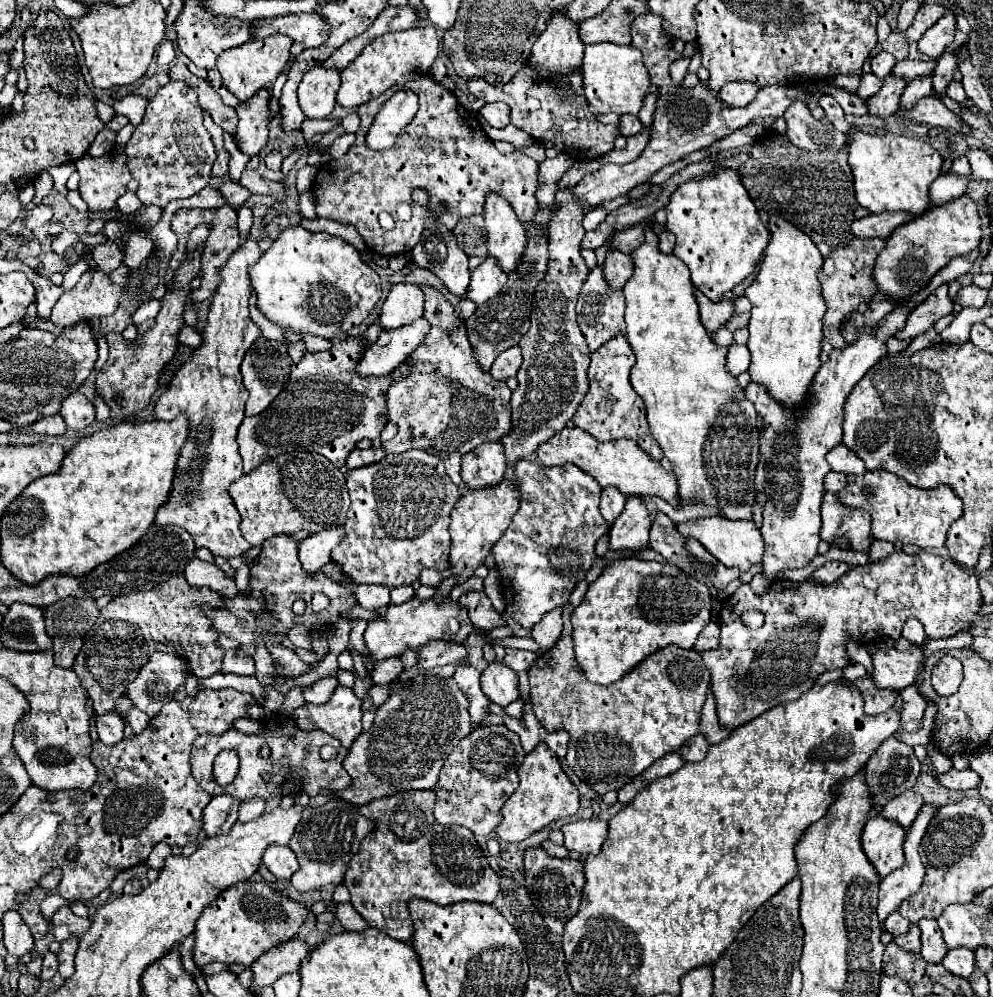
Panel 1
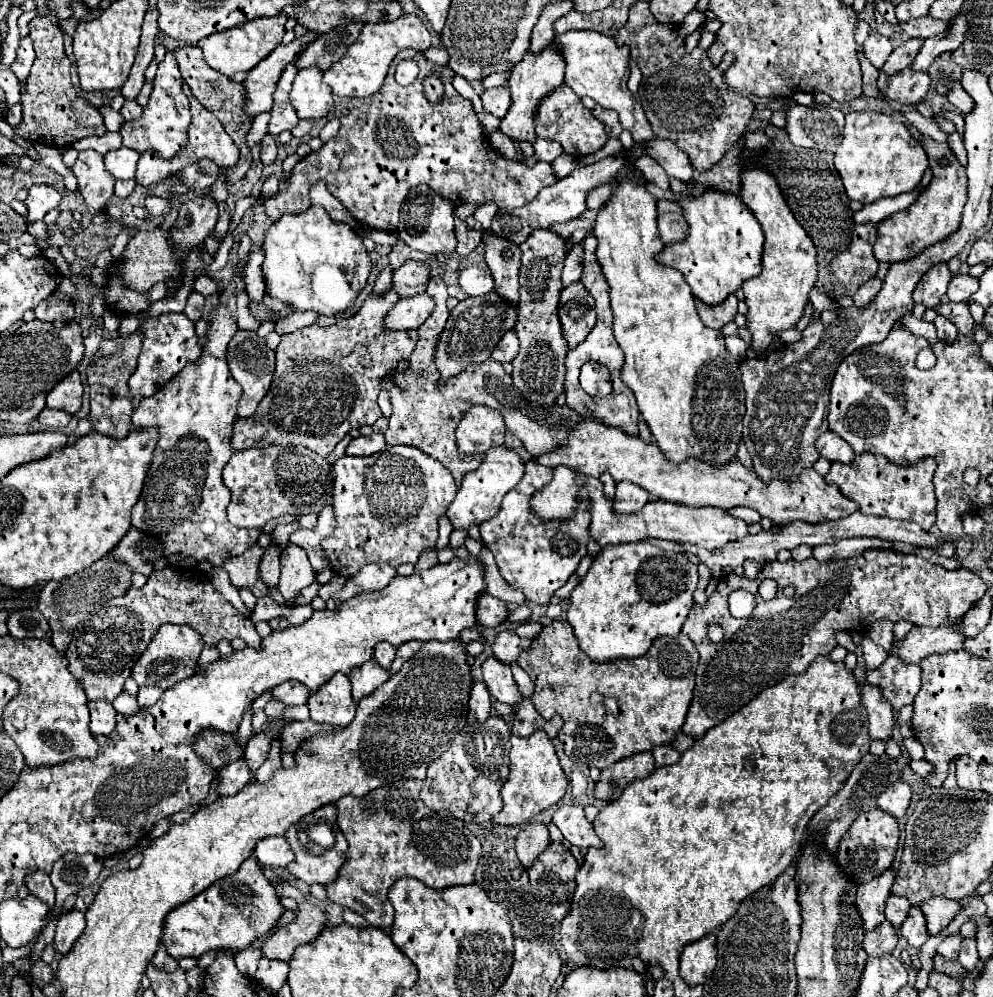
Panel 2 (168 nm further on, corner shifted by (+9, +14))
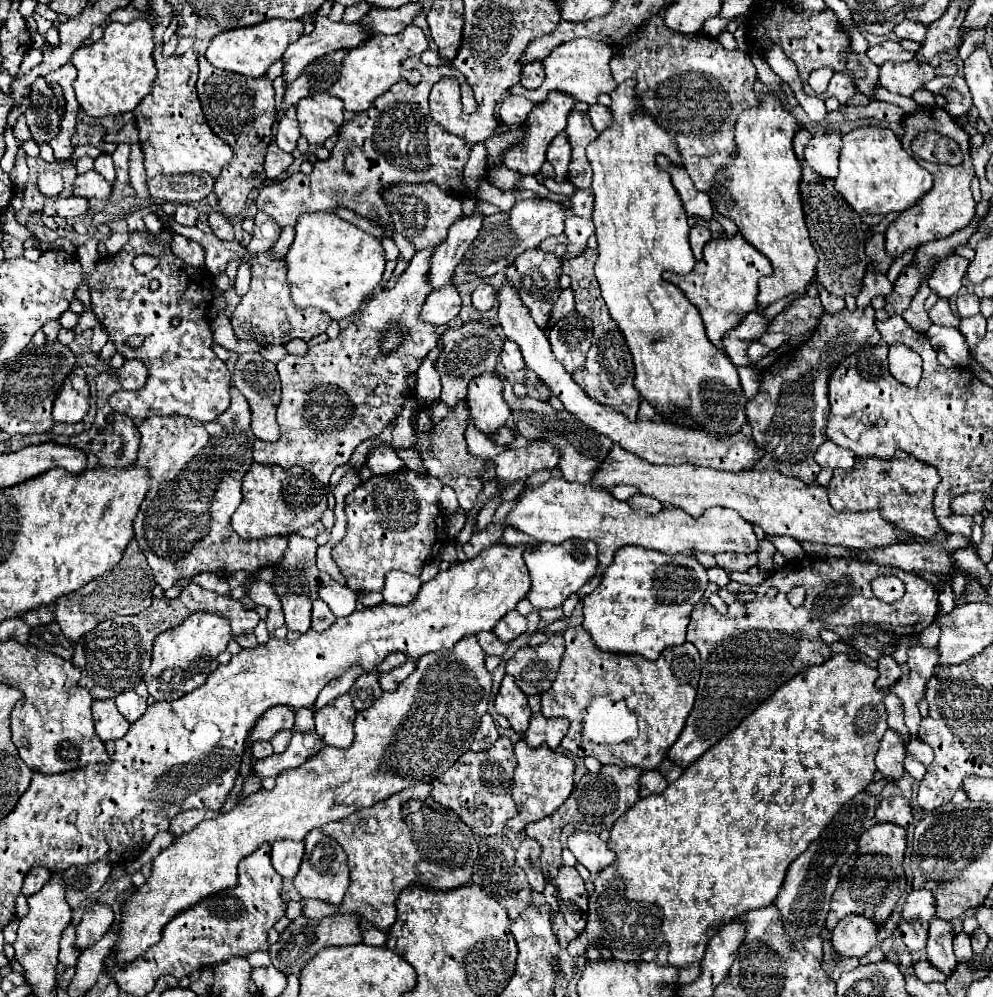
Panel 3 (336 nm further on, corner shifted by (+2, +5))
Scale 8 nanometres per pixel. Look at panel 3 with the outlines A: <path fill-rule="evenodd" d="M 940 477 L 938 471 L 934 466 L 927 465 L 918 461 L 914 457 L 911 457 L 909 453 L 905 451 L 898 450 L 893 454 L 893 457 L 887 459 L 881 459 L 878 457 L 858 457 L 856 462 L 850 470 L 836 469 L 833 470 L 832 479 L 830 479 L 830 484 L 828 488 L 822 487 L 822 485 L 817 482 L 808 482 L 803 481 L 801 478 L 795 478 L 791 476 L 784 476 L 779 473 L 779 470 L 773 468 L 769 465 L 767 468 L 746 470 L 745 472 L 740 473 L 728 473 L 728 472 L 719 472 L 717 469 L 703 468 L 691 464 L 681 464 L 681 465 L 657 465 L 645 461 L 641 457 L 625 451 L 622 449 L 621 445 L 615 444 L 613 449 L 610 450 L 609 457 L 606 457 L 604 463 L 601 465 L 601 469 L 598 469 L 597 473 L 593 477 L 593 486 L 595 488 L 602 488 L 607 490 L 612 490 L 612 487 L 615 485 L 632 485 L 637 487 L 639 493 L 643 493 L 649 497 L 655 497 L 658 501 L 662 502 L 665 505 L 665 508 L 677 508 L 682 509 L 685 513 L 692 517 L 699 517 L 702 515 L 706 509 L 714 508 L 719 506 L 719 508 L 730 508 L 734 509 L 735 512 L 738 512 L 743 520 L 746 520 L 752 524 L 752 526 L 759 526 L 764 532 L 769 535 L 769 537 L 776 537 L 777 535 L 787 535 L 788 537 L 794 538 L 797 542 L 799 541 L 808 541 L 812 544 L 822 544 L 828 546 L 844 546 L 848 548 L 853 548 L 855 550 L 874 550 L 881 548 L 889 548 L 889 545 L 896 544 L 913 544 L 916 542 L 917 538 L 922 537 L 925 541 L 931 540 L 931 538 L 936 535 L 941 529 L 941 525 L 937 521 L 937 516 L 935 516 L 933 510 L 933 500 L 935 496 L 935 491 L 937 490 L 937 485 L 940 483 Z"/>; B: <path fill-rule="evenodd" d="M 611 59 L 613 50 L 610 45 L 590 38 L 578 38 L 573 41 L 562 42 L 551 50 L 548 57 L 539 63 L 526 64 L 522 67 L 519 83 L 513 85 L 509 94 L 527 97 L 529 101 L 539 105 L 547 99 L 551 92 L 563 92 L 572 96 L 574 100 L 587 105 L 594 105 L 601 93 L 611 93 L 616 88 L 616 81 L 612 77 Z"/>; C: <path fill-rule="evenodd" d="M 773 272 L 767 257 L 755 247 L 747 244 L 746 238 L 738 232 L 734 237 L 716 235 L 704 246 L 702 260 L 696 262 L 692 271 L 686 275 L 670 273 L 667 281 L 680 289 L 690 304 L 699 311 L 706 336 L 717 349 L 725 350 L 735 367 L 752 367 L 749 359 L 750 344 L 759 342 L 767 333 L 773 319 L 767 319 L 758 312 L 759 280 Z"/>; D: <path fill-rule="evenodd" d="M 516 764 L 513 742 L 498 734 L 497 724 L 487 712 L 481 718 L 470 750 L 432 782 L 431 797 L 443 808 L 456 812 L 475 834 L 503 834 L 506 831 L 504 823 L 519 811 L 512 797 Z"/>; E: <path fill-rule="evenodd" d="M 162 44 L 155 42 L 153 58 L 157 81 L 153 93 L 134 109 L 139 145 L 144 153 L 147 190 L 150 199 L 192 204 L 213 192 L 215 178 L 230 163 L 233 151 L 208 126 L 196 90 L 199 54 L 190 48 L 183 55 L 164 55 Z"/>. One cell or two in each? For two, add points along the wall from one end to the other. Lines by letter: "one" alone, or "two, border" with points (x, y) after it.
A: two, border (827, 488), (828, 501), (836, 509), (875, 509), (884, 519), (901, 525), (916, 538)
B: two, border (541, 62), (544, 80), (537, 88), (528, 90), (519, 82)
C: two, border (756, 311), (752, 310), (722, 338), (722, 344), (725, 349)
D: two, border (501, 736), (484, 751), (475, 752), (470, 750)
E: two, border (215, 177), (208, 172), (192, 171), (175, 174), (156, 174), (147, 179)

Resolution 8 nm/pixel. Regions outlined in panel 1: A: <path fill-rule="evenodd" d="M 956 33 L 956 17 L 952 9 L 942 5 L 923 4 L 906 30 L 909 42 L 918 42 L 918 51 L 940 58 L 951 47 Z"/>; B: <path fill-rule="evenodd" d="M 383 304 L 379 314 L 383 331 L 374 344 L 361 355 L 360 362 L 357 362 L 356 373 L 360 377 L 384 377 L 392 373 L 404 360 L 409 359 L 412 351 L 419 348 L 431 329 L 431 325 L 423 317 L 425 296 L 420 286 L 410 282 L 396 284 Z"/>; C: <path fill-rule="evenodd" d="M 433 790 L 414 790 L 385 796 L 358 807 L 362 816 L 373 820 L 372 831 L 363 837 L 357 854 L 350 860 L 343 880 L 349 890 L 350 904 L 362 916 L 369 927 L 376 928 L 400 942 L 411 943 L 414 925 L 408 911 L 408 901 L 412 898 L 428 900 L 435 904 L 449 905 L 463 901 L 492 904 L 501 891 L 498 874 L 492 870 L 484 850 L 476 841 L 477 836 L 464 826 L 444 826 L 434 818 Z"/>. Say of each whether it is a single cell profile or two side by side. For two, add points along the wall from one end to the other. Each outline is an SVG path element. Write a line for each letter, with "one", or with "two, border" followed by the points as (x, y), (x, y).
A: two, border (947, 9), (919, 38), (918, 42)
B: two, border (423, 317), (392, 329), (383, 330)
C: one

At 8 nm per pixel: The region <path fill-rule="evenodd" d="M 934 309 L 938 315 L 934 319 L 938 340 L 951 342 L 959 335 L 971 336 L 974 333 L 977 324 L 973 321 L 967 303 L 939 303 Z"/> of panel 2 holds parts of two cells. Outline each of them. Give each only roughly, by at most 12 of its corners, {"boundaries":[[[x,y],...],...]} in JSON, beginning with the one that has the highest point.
{"boundaries":[[[939,303],[937,315],[954,322],[959,335],[971,336],[977,324],[967,303]],[[938,315],[934,325],[938,340],[955,341],[958,328],[946,316]]]}

